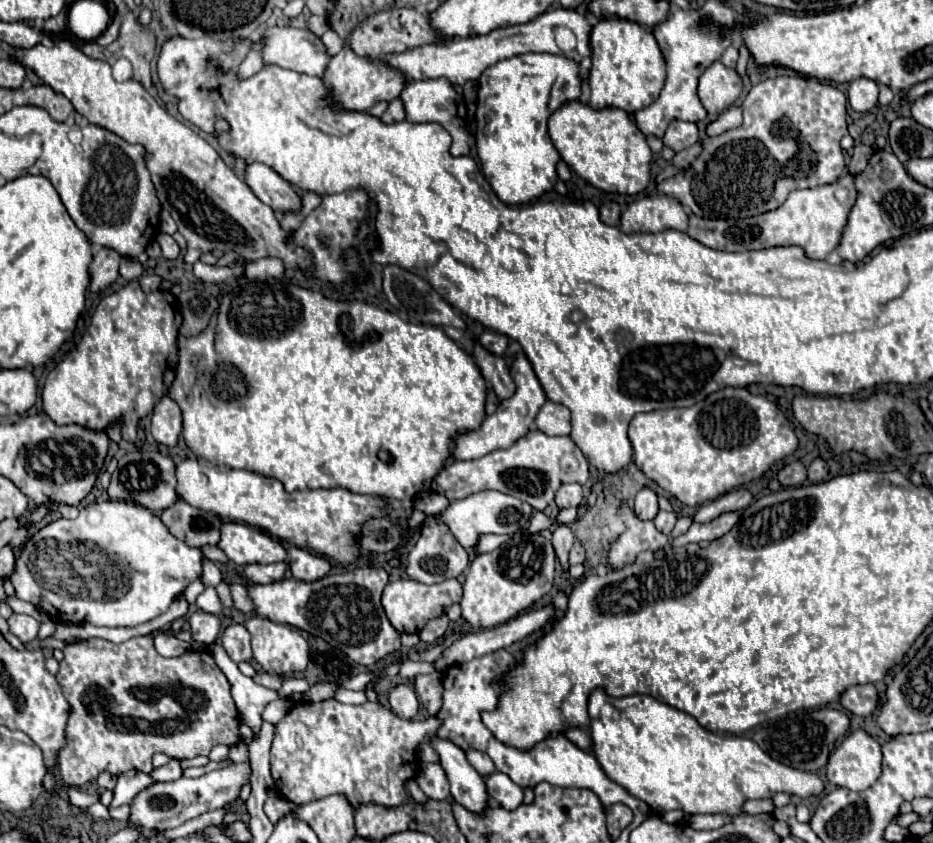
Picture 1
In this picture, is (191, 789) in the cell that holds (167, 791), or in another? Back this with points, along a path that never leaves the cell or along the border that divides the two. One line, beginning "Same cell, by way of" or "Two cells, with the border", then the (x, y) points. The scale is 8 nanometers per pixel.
Same cell, by way of (179, 788)

